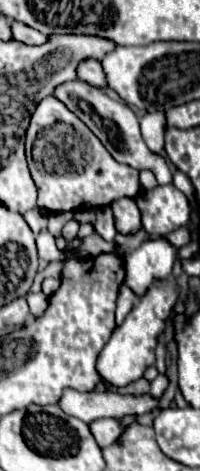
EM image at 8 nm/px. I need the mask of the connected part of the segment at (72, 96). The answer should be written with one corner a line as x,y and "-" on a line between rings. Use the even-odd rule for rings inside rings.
72,80
72,82
64,82
60,86
54,88
52,96
56,96
66,108
72,108
72,112
76,112
76,116
80,116
80,120
84,120
84,124
88,124
88,128
98,136
98,140
106,146
106,150
120,160
122,164
128,164
136,170
148,168
154,172
154,176
158,178
158,184
170,184
172,182
172,172
166,166
166,160
162,156
152,154
142,136
140,136
140,128
138,128
138,118
136,114
122,102
112,100
110,96
106,96
100,88
90,86
84,80

